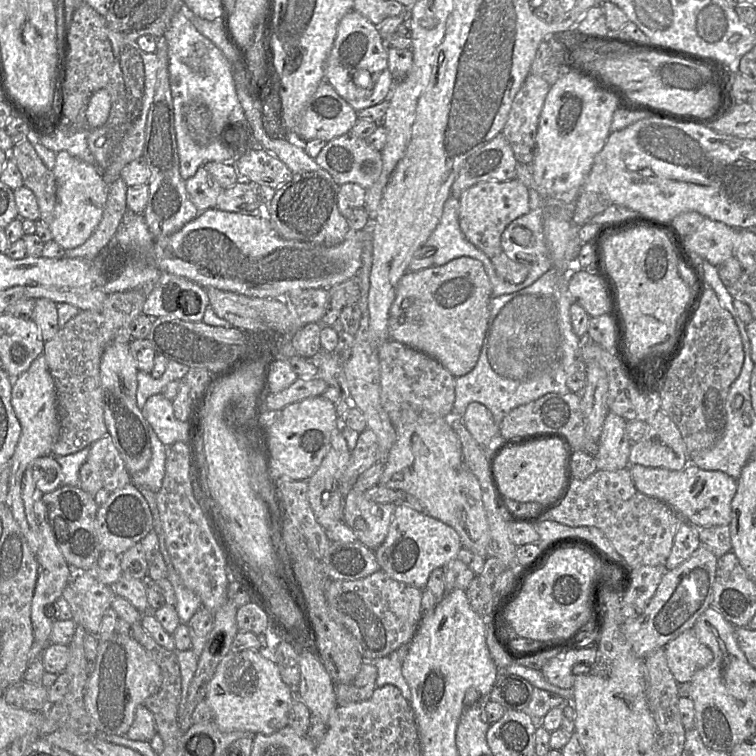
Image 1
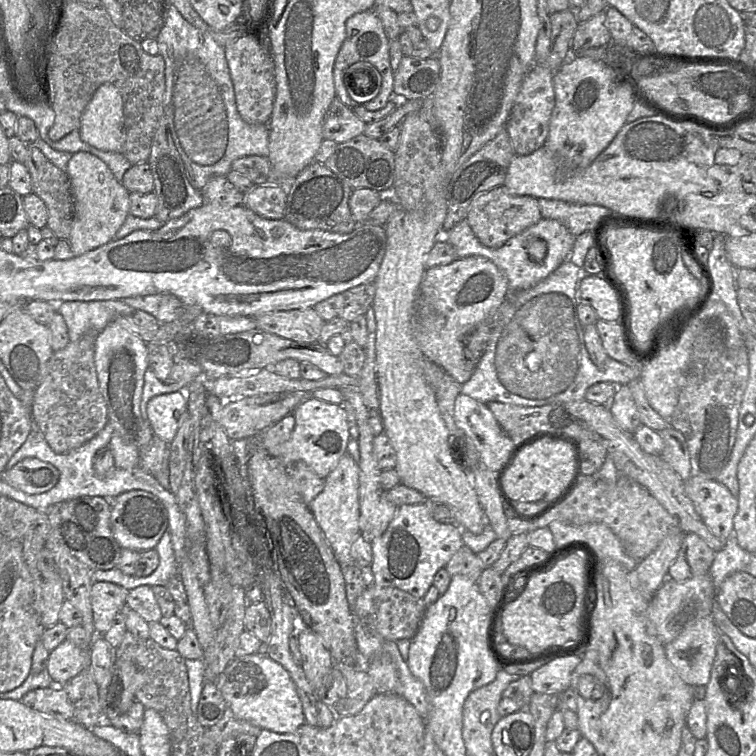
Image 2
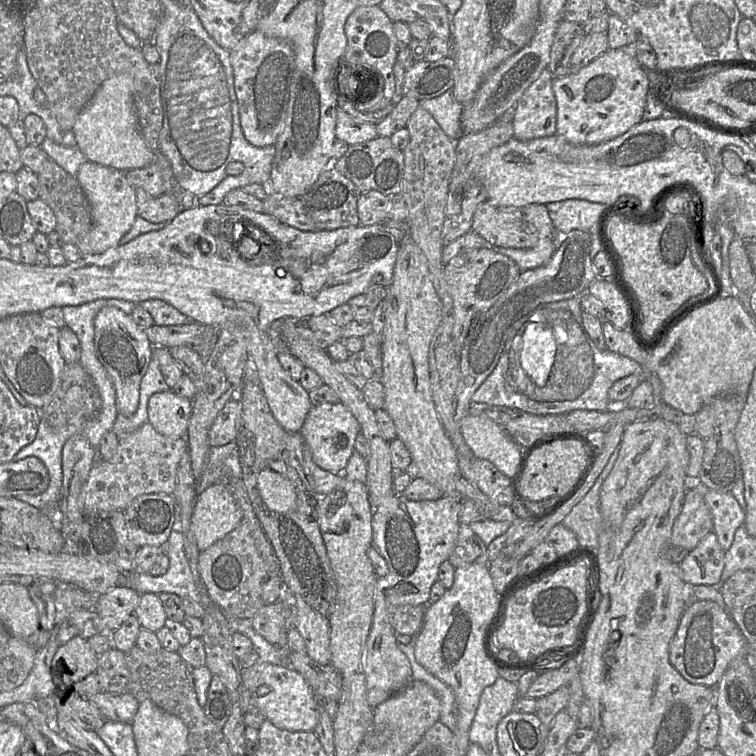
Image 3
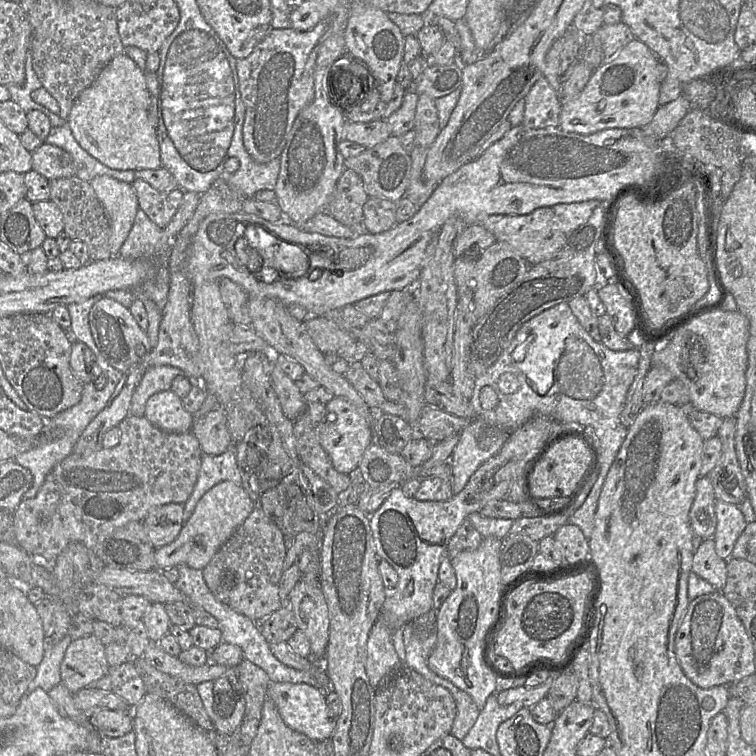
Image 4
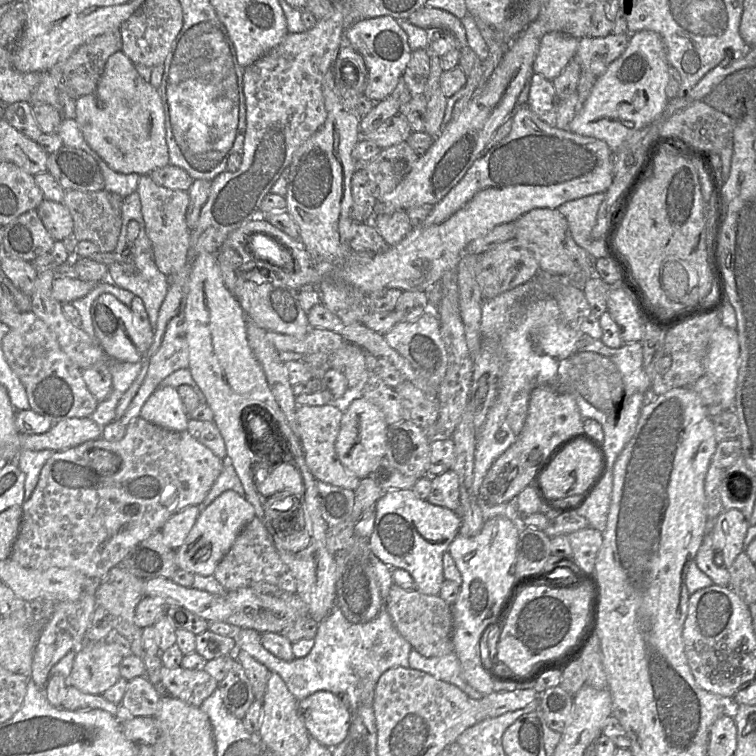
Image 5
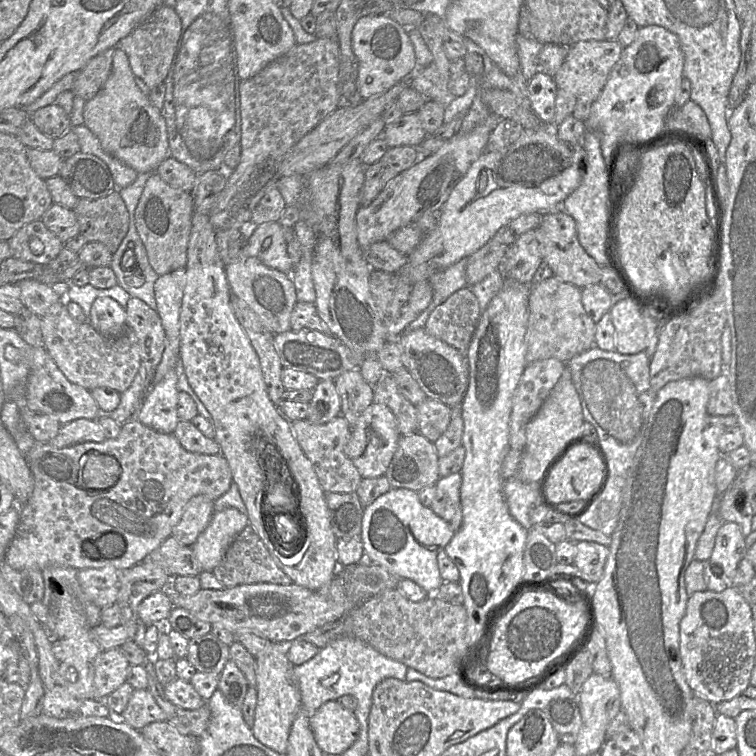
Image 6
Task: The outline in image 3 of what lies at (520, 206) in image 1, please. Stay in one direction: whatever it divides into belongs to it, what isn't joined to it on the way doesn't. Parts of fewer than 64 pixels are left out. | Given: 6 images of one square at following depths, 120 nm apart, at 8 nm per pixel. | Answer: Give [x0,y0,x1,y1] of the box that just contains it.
[472,200,556,249]

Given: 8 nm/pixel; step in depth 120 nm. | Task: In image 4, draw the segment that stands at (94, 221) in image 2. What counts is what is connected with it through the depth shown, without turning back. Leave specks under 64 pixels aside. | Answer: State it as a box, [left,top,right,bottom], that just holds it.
[90,175,139,256]

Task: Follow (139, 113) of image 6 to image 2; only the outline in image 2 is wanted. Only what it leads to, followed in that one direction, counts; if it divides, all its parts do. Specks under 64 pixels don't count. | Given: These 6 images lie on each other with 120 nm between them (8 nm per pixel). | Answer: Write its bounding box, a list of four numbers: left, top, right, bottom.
[80,83,124,153]

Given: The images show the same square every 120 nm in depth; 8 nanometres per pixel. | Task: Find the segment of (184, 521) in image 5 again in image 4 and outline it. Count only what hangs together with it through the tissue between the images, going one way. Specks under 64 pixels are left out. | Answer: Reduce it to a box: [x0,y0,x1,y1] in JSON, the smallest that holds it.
[142,503,184,548]

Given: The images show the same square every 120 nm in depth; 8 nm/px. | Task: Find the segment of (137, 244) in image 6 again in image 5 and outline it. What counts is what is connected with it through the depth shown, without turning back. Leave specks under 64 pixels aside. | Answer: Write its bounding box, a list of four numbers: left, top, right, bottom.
[107,222,168,330]

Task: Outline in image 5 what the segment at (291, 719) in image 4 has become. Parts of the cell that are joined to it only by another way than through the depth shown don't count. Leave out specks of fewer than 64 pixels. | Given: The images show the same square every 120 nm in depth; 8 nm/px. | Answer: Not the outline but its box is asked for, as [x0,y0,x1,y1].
[298,691,352,748]

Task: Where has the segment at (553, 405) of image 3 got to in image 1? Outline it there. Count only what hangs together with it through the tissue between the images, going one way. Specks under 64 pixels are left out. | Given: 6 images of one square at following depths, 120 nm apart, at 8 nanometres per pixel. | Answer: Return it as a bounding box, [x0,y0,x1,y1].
[451,267,583,425]

